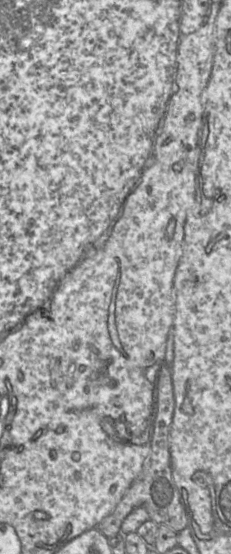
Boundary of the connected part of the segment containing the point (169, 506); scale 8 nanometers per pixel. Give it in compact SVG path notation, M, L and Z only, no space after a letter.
M163 364L157 378L157 402L151 444L147 458L122 499L114 510L96 526L107 538L121 533L121 524L127 515L138 507L147 510L150 520L166 525L176 533L187 528L187 515L173 480L170 456L170 432L175 411L175 394L172 381L172 366Z

